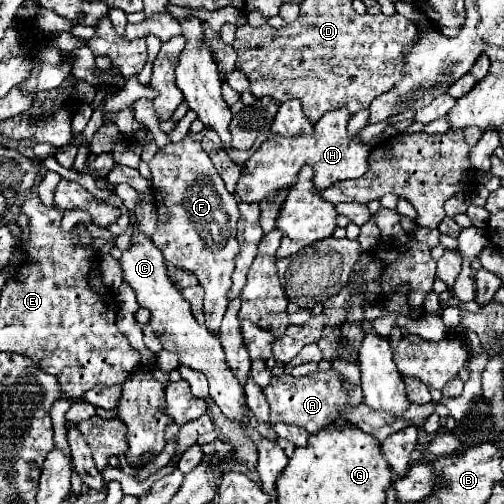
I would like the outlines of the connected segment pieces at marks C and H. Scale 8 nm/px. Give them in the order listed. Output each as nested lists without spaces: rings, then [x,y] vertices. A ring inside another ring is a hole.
[[[129,211],[129,217],[133,219],[131,229],[131,247],[123,251],[119,263],[123,269],[123,281],[127,281],[131,285],[131,289],[137,295],[137,301],[141,307],[151,311],[151,319],[149,325],[155,331],[155,335],[159,337],[161,345],[165,351],[171,351],[175,355],[179,355],[179,361],[191,369],[203,371],[209,379],[209,393],[215,399],[215,403],[219,405],[219,409],[231,417],[231,419],[239,419],[243,423],[243,387],[237,383],[235,375],[231,373],[231,369],[225,363],[225,353],[223,347],[219,343],[219,339],[205,327],[199,325],[193,315],[191,315],[191,307],[185,301],[185,297],[181,295],[181,289],[175,287],[175,283],[169,279],[169,269],[167,269],[167,261],[161,255],[161,249],[151,241],[151,237],[147,237],[143,231],[139,231],[137,227],[137,219],[133,215],[133,211]]]
[[[333,109],[327,111],[319,123],[315,123],[313,135],[295,135],[295,137],[283,137],[273,135],[271,139],[263,141],[261,147],[245,161],[243,173],[235,187],[235,199],[243,203],[259,203],[265,199],[275,199],[283,189],[287,189],[303,165],[313,167],[313,189],[315,193],[321,193],[323,189],[345,181],[345,179],[357,179],[367,171],[367,157],[371,147],[361,143],[357,137],[349,137],[347,133],[347,121],[349,111],[345,109]]]

